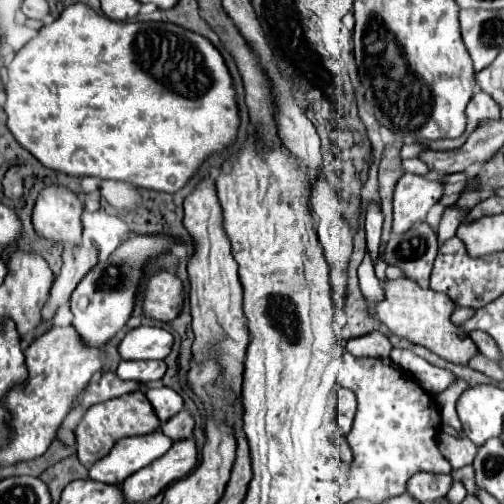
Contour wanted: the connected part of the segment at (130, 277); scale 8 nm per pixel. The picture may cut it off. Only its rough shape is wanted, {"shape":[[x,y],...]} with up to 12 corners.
{"shape":[[138,235],[74,289],[72,325],[88,347],[128,321],[144,263],[172,241]]}

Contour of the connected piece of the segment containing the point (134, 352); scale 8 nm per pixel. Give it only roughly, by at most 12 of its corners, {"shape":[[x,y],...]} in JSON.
{"shape":[[136,327],[118,351],[122,359],[166,359],[174,337],[160,327]]}

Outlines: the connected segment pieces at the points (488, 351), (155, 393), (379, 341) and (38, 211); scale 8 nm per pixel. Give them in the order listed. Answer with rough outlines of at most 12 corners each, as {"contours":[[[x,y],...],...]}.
{"contours":[[[472,331],[470,337],[478,351],[492,361],[498,359],[498,347],[490,335]],[[166,385],[146,397],[162,423],[184,409],[182,397]],[[382,333],[352,339],[354,357],[388,357],[392,345]],[[46,187],[34,231],[58,245],[82,243],[82,205],[64,187]]]}

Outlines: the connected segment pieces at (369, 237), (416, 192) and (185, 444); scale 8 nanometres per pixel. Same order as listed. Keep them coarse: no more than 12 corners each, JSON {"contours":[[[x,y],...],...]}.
{"contours":[[[374,201],[366,205],[366,243],[374,261],[380,257],[382,211]],[[404,173],[394,187],[392,231],[404,233],[442,195],[442,183]],[[192,439],[122,483],[128,503],[154,499],[196,467]]]}

